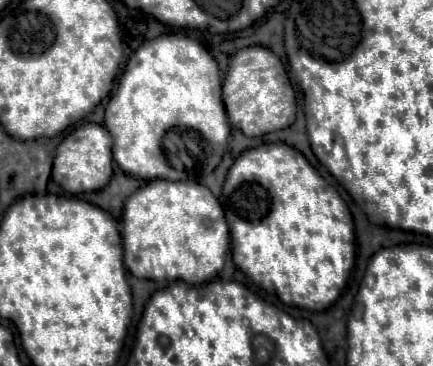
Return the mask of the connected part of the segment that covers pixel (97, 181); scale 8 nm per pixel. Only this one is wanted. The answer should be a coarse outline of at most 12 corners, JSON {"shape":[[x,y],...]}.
{"shape":[[94,122],[56,148],[52,180],[100,190],[112,176],[112,136]]}

